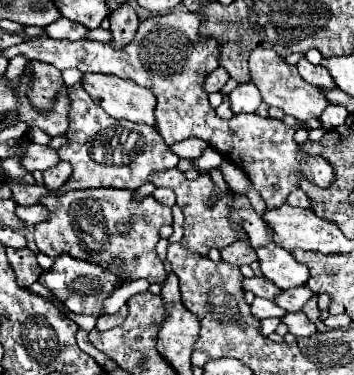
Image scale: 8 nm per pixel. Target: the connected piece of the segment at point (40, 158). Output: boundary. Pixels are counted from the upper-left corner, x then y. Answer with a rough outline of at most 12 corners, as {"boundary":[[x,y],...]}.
{"boundary":[[29,144],[19,158],[21,166],[45,172],[57,162],[57,150]]}

